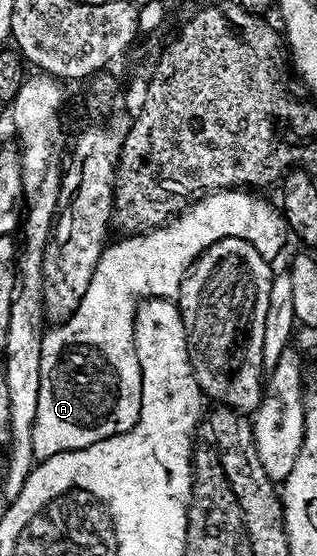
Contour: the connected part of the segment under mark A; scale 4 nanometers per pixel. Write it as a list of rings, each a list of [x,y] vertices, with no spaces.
[[[225,188],[223,191],[210,192],[198,200],[194,200],[183,212],[180,212],[175,218],[171,219],[162,227],[154,228],[150,232],[138,233],[136,235],[121,237],[121,240],[113,243],[110,242],[101,254],[101,260],[97,263],[95,273],[91,277],[91,285],[87,293],[83,293],[83,301],[79,301],[79,309],[71,318],[66,319],[56,325],[50,326],[44,332],[41,341],[41,380],[39,381],[39,409],[35,413],[33,422],[33,454],[38,460],[50,459],[64,451],[74,451],[83,449],[87,445],[95,445],[95,441],[103,441],[111,438],[112,435],[123,433],[137,424],[137,418],[141,415],[141,370],[139,369],[139,357],[135,353],[135,341],[133,340],[133,318],[137,312],[139,297],[145,296],[158,299],[176,300],[181,293],[181,280],[189,272],[189,268],[196,263],[197,258],[201,256],[211,245],[217,244],[218,241],[235,236],[238,239],[245,240],[249,244],[256,246],[260,256],[270,263],[276,262],[289,238],[288,223],[284,214],[274,205],[267,203],[263,198],[257,196],[260,194],[238,188]]]

